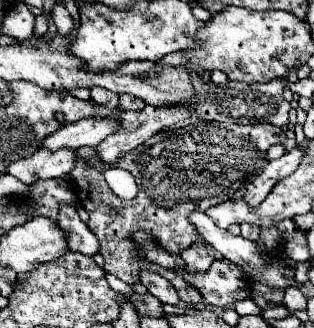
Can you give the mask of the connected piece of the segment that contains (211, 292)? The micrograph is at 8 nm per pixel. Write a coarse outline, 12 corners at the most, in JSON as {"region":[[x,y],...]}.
{"region":[[225,258],[185,280],[215,308],[251,294],[241,270]]}

